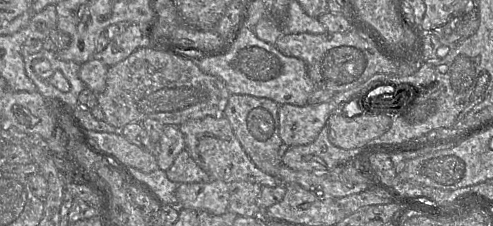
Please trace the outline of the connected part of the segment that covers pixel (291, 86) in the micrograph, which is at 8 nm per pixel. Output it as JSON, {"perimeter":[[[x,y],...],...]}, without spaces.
{"perimeter":[[[246,26],[225,52],[188,60],[195,61],[204,73],[220,78],[230,94],[269,98],[279,105],[305,106],[315,90],[303,60],[283,55],[275,45],[262,41],[253,28]]]}

